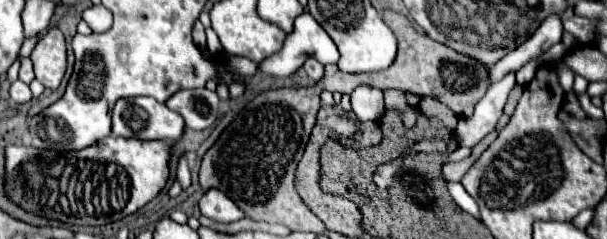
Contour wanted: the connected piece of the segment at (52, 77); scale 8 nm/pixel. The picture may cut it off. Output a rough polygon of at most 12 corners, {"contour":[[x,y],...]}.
{"contour":[[48,29],[30,55],[36,79],[58,89],[66,39]]}

